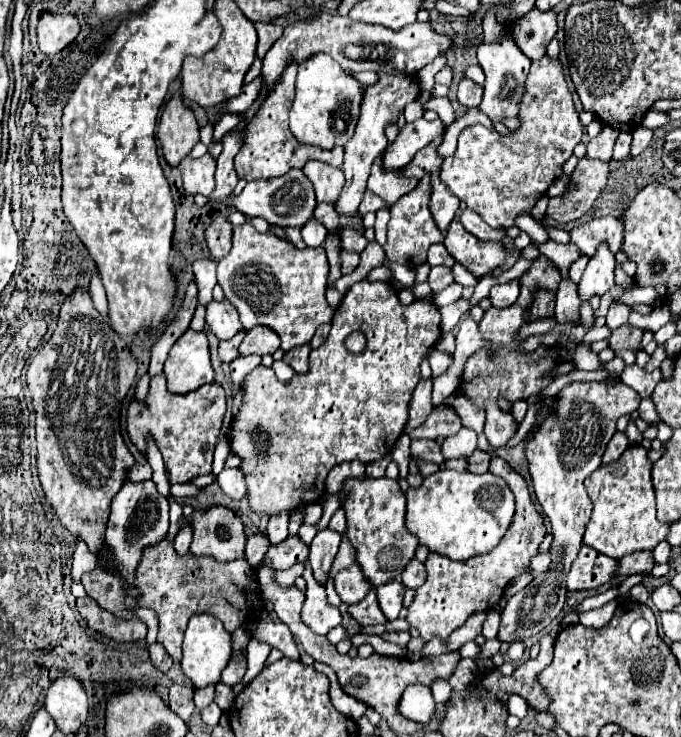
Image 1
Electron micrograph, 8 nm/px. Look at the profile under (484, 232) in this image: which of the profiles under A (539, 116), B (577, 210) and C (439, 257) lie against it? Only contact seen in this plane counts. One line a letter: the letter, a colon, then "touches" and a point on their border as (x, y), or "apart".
A: touches (485, 220)
B: apart
C: apart

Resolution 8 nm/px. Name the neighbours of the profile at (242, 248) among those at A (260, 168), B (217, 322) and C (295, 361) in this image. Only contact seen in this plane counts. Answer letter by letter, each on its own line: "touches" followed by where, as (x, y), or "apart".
A: apart
B: touches (235, 311)
C: touches (297, 346)

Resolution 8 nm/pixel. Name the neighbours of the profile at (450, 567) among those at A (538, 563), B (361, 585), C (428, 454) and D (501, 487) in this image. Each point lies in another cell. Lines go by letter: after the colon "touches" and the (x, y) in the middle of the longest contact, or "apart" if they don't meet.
A: touches (530, 561)
B: apart
C: apart
D: touches (503, 534)

